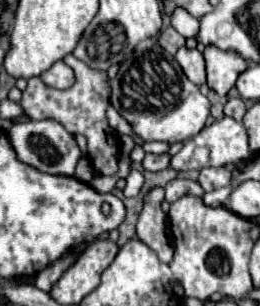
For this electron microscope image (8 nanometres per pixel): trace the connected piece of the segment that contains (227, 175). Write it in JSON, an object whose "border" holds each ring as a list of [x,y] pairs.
{"border":[[[203,168],[199,174],[199,184],[205,192],[217,190],[221,186],[227,186],[231,182],[231,172],[227,168]]]}

